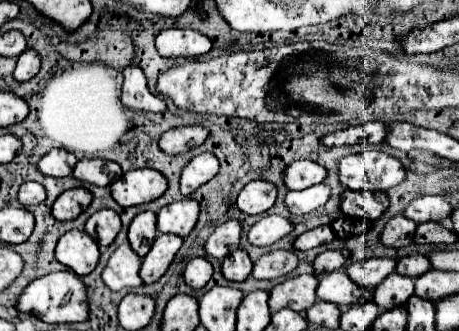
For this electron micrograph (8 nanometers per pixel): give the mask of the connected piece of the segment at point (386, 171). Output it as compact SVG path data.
M365 151L341 159L339 177L353 191L387 191L405 179L405 169L399 159L387 153Z

